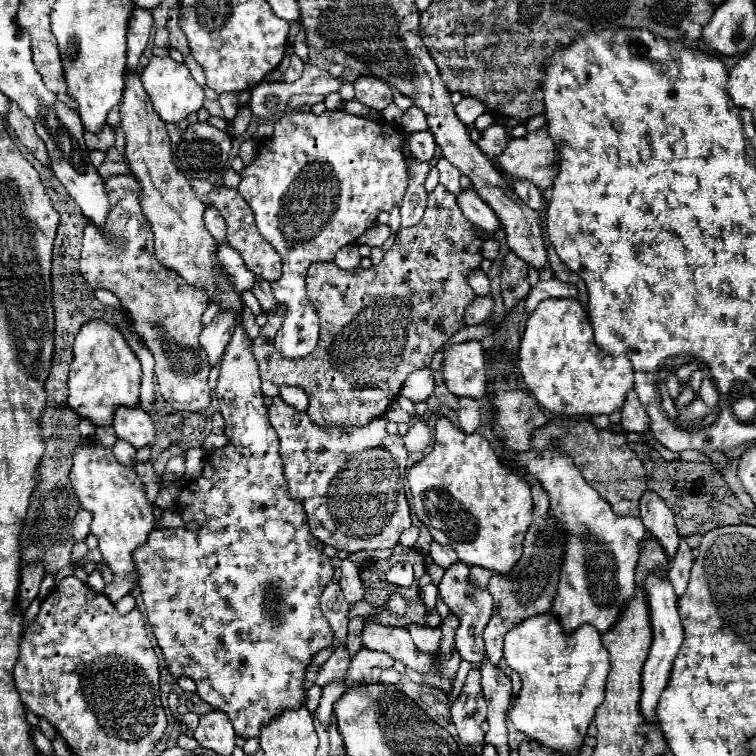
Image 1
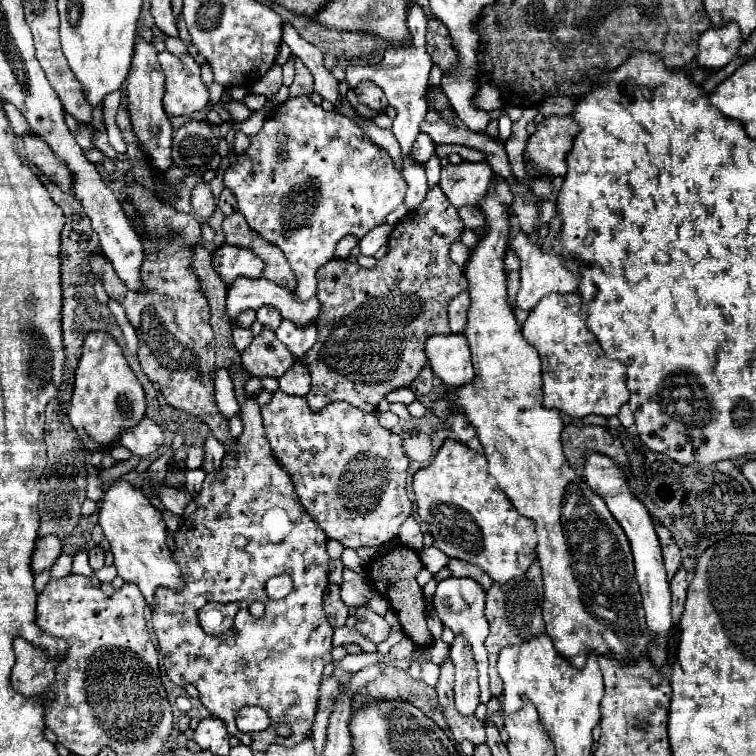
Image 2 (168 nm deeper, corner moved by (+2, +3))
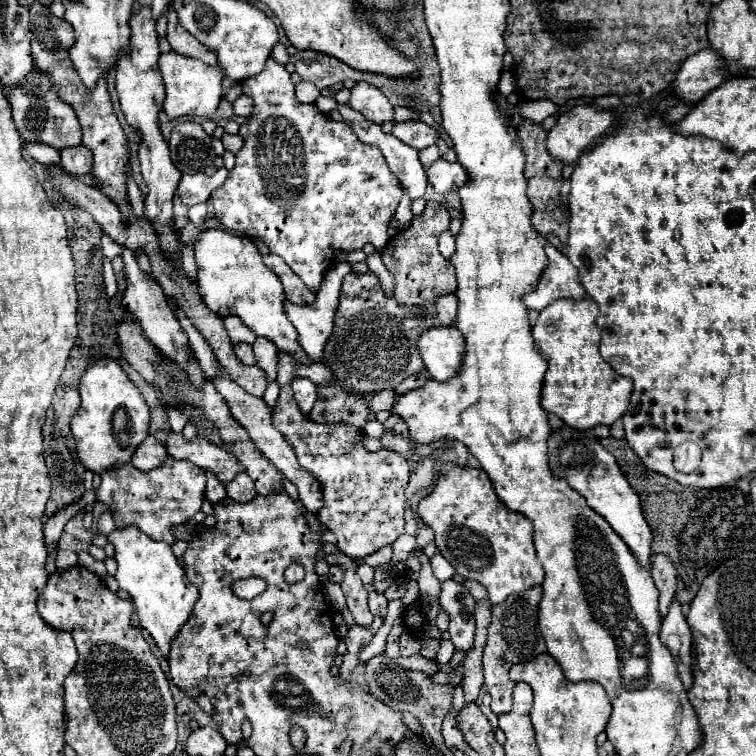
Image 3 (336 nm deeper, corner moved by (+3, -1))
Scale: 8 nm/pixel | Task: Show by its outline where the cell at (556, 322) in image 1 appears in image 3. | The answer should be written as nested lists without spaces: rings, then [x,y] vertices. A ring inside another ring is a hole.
[[[587,296],[581,300],[561,298],[541,310],[533,326],[535,348],[549,364],[543,380],[541,406],[579,430],[589,430],[597,424],[611,426],[625,414],[633,392],[633,382],[619,376],[599,354],[597,316],[599,308],[595,300]]]

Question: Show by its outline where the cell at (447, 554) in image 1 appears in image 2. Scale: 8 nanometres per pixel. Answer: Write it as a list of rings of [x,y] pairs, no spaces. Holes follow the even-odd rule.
[[[450,560],[448,568],[452,570],[452,576],[456,576],[456,578],[476,580],[482,586],[482,590],[490,590],[490,586],[492,586],[490,576],[486,576],[486,572],[482,572],[480,568],[474,568],[472,564],[462,564],[462,560]]]

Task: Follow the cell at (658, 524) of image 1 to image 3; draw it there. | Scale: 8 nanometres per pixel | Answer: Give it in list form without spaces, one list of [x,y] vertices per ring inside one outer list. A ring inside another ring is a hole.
[[[655,554],[651,576],[659,590],[659,612],[661,612],[661,616],[665,616],[669,610],[669,604],[675,596],[675,590],[677,590],[677,572],[675,572],[673,560],[665,554]]]

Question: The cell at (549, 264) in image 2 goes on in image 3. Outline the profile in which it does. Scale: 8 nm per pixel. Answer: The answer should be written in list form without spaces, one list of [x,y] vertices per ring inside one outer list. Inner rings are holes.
[[[545,240],[547,266],[535,284],[535,290],[523,296],[523,304],[529,310],[543,310],[551,302],[559,298],[583,298],[585,288],[581,288],[581,280],[577,276],[577,268],[569,262],[569,258],[557,250],[549,240]]]

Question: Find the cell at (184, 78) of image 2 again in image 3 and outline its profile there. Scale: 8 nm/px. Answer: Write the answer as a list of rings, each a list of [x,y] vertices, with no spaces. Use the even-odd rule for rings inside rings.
[[[171,50],[171,52],[159,56],[159,70],[163,74],[165,90],[167,90],[163,110],[169,118],[179,118],[179,116],[211,118],[215,114],[215,108],[217,108],[217,104],[221,100],[221,94],[223,94],[223,88],[221,88],[223,74],[221,74],[219,68],[205,66],[201,60],[181,56],[181,54]]]

